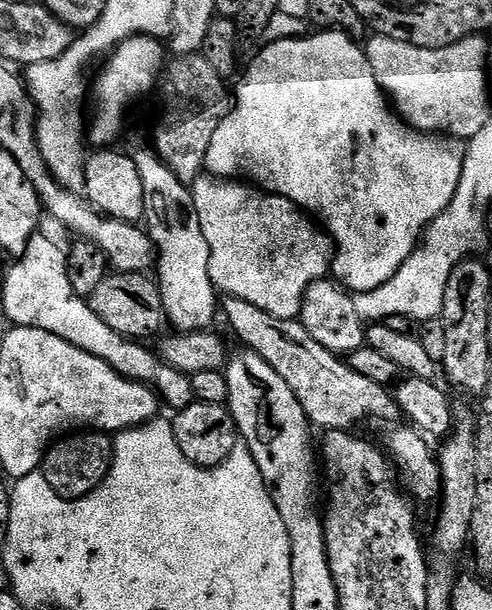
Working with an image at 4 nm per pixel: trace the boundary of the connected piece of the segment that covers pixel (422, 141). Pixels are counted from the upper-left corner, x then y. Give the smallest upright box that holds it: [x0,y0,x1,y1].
[204,29,465,293]

